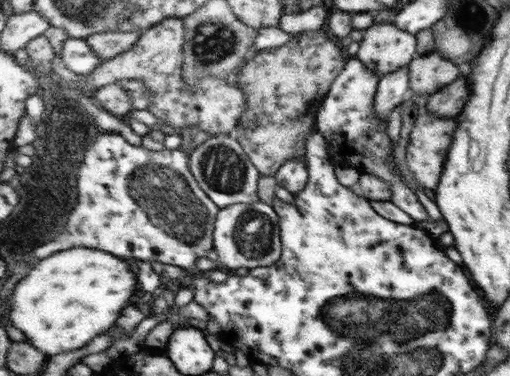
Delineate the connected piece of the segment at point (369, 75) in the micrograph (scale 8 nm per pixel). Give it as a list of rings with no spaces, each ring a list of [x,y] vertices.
[[[357,56],[350,58],[345,69],[333,82],[333,88],[326,95],[325,102],[317,114],[317,128],[329,142],[329,153],[339,167],[352,167],[363,174],[373,174],[393,187],[391,202],[404,211],[414,221],[430,220],[426,208],[422,206],[416,192],[410,190],[400,173],[390,164],[392,140],[388,136],[388,122],[375,117],[375,102],[381,78]]]

